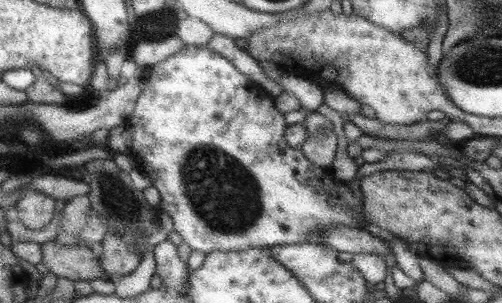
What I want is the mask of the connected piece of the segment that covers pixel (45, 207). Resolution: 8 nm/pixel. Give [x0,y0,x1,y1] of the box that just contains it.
[17,190,56,230]

